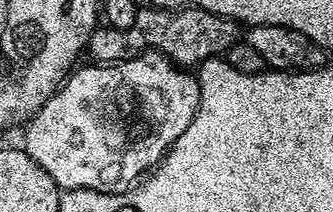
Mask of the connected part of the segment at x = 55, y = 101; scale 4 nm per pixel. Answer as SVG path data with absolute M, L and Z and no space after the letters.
M155 52L138 54L125 62L87 65L73 69L50 100L46 100L46 104L42 104L40 111L27 123L22 148L61 191L96 190L105 196L128 189L131 191L137 179L147 175L159 163L178 136L186 132L190 120L194 120L200 107L201 83L196 82L192 75L195 73Z

